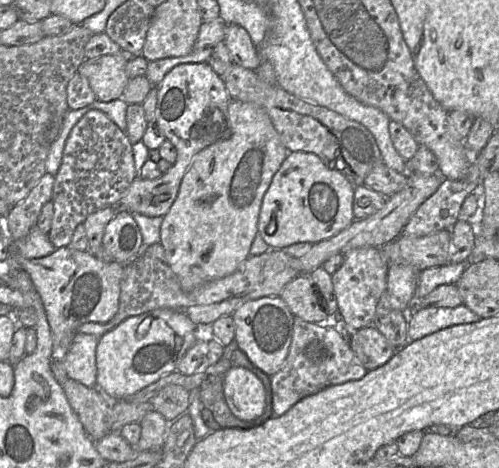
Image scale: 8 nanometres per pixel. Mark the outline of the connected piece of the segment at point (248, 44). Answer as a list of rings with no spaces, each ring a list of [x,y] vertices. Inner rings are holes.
[[[228,24],[224,41],[234,64],[251,70],[258,68],[262,56],[244,27],[237,24]]]

